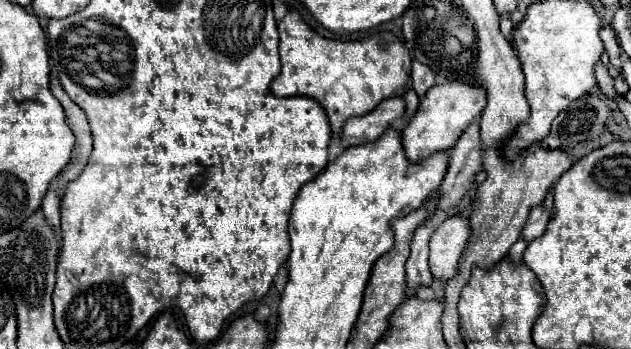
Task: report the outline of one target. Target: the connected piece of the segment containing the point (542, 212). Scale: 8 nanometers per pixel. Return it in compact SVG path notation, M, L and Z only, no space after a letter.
M550 188L548 190L548 196L544 198L544 204L538 204L536 208L532 208L532 212L530 212L530 216L528 216L528 222L526 222L526 226L524 226L524 230L522 230L522 238L526 240L526 242L532 242L534 238L538 238L538 236L542 236L544 234L544 230L546 230L546 224L548 224L548 220L550 220L550 214L552 214L552 202L554 202L554 194L552 194L554 190Z

